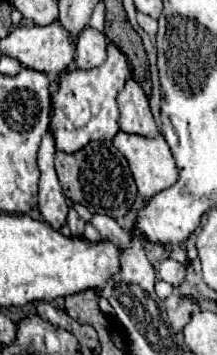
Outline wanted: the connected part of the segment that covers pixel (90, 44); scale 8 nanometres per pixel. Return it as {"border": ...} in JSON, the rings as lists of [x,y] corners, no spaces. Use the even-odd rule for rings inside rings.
{"border":[[[85,28],[83,34],[77,38],[77,52],[75,52],[75,64],[79,70],[91,70],[105,62],[107,58],[107,38],[105,34]]]}

